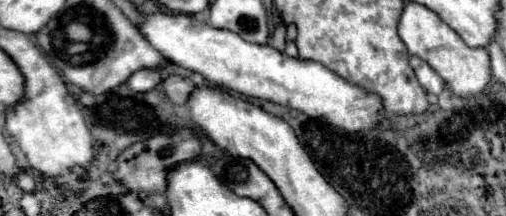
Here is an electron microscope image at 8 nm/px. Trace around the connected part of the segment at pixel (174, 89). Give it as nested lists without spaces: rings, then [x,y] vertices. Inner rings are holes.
[[[171,75],[171,77],[167,77],[167,79],[161,83],[161,87],[163,87],[163,91],[167,93],[167,97],[169,97],[171,103],[183,105],[195,85],[193,85],[189,79],[183,79],[183,77],[179,77],[179,75]]]

